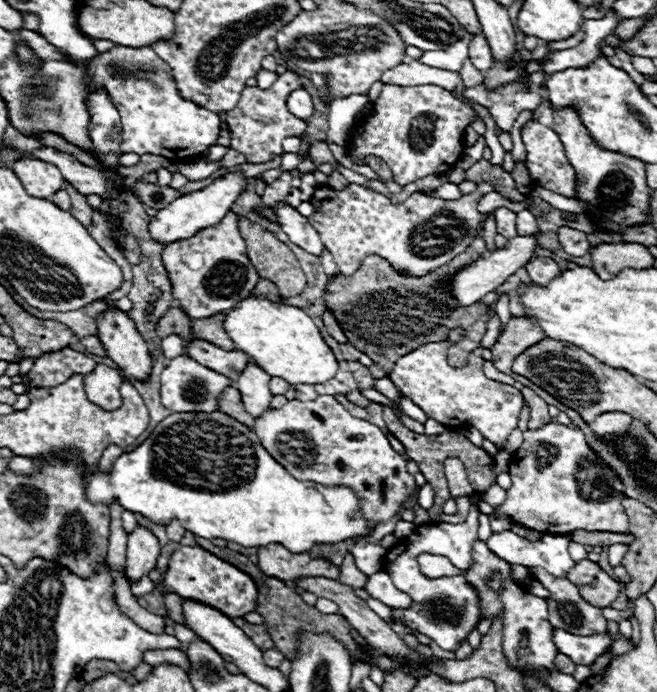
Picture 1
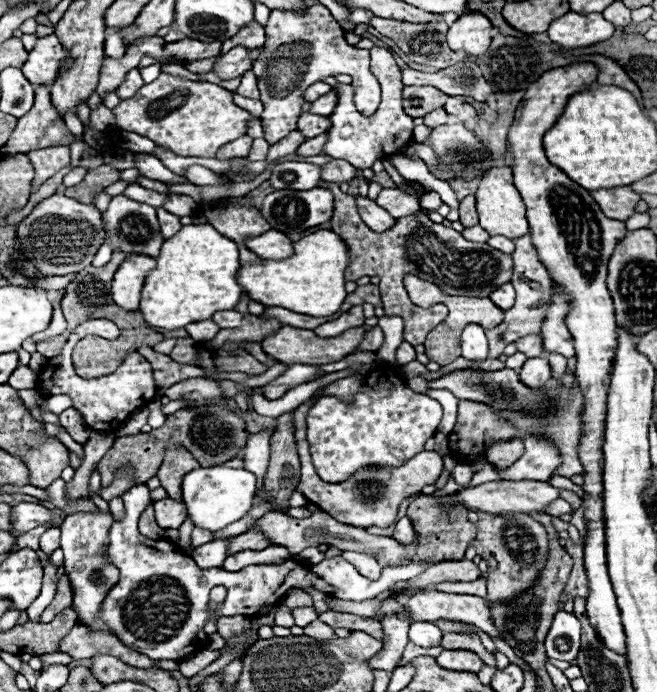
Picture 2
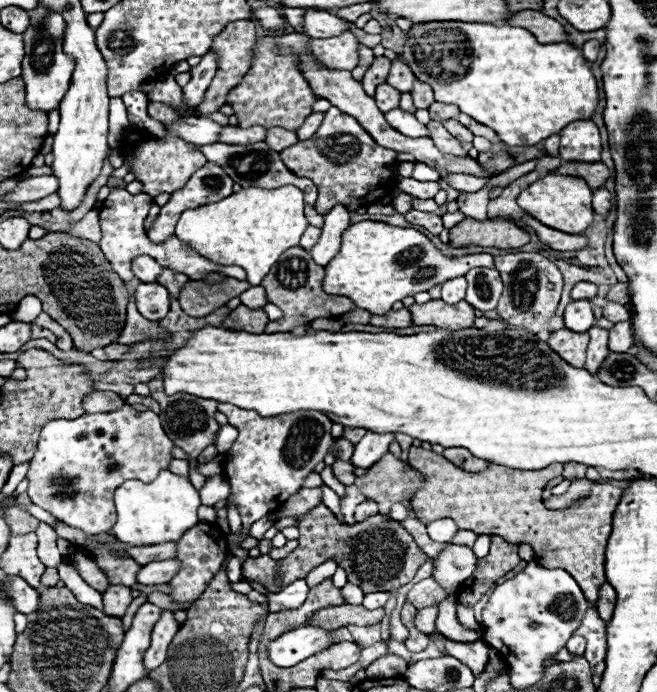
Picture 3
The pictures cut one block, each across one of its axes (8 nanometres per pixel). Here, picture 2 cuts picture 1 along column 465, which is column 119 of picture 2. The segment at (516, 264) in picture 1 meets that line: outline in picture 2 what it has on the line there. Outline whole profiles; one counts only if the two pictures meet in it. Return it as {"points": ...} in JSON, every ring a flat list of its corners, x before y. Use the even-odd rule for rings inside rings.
{"points":[[126,256,112,280,112,298,124,310,138,310,146,274,156,268,150,256]]}

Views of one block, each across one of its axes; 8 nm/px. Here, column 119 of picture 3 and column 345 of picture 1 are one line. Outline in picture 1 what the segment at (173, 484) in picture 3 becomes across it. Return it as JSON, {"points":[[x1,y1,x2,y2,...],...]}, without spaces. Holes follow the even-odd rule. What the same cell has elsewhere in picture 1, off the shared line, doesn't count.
{"points":[[216,410,216,412,194,412,194,414,188,414,188,412,182,412,182,414,170,414,168,418,164,418,156,428,154,432,132,452,124,452,108,472,100,472,98,468,96,470,88,470,84,474,84,482,86,482,86,490,84,490,84,496,90,504,106,504,110,506,114,500,118,500,118,504,128,510,128,512,134,512,134,514,142,514,144,518,152,520,154,524,164,524,168,526,172,520,178,520,182,524,184,530,192,532,194,536,202,536,206,540,212,540,212,538,222,538,222,540,232,540,236,544,242,544,246,548,260,548,260,546,266,546,266,544,282,544,286,546,290,552,308,552,316,542,322,542,322,544,334,544,334,542,342,542,342,540,352,540,354,536,358,534,368,534,370,530,366,528,366,520,356,516,354,520,348,520,348,514,356,508,358,500,354,496,354,492,346,486,338,486,338,488,326,488,326,486,320,486,316,482,300,482,300,480,294,480,268,452,266,448,262,446,260,438,254,434,252,428,244,426,242,422,234,420,232,416,226,416,224,412]]}

